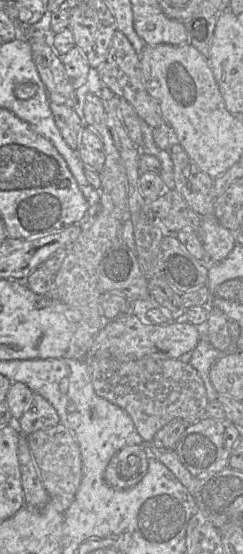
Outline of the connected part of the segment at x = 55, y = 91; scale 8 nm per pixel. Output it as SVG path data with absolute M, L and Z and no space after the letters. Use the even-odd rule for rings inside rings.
M40 22L36 24L17 23L17 39L27 40L40 79L47 88L50 102L76 106L76 90L70 83L61 56L50 44L53 32L46 32Z

